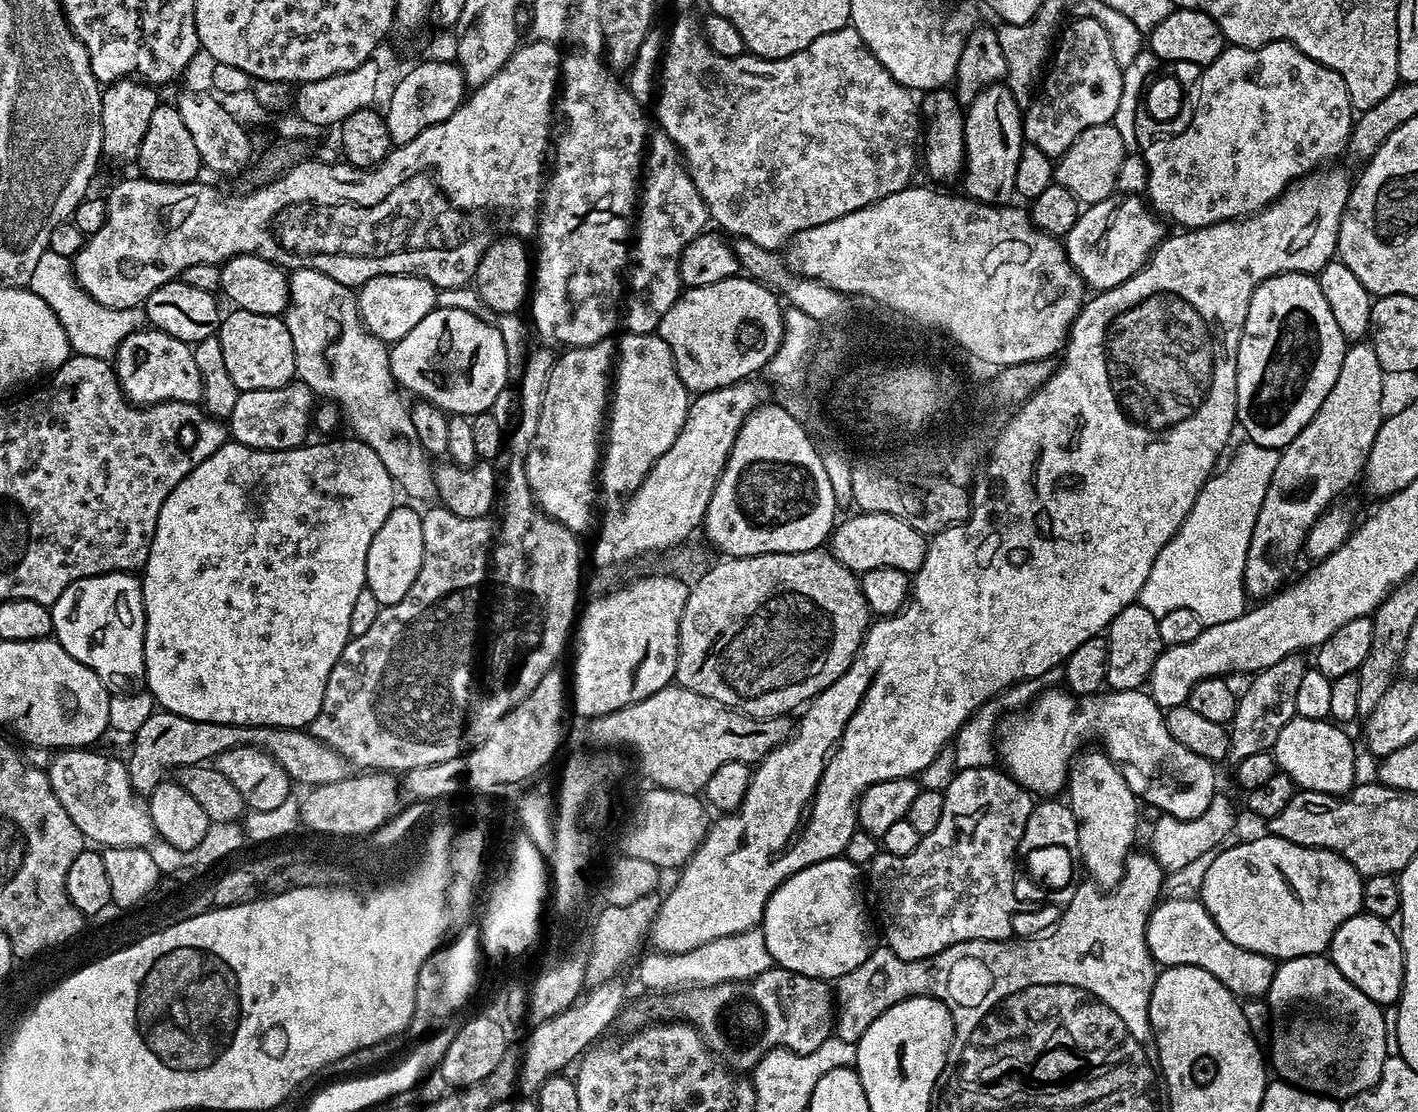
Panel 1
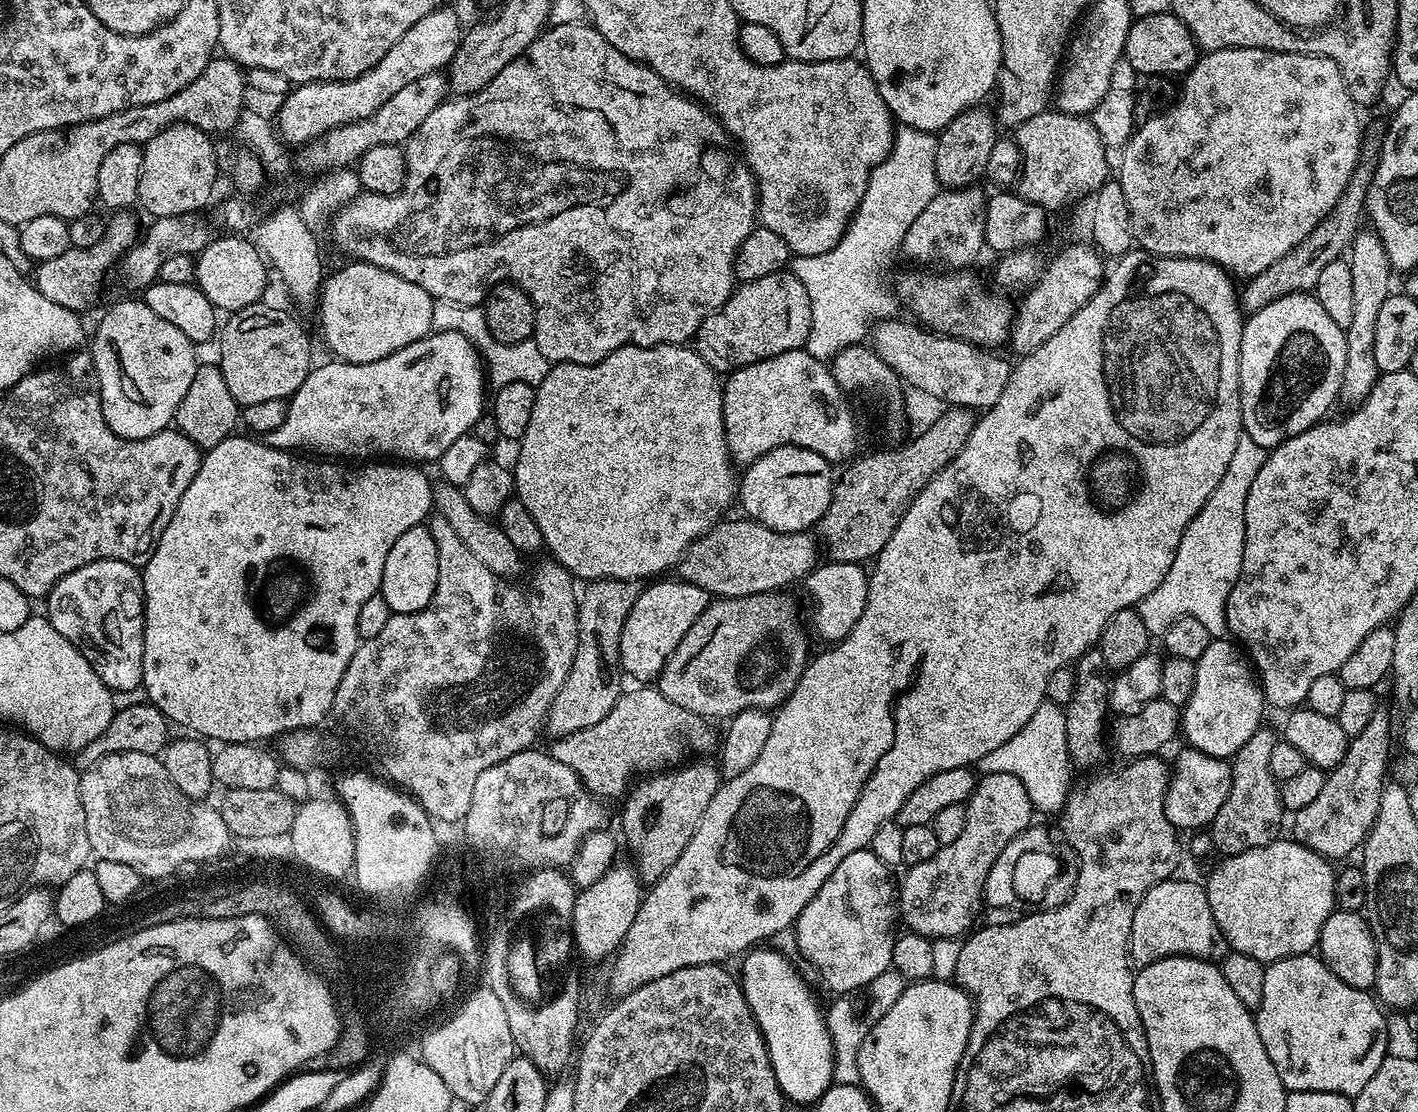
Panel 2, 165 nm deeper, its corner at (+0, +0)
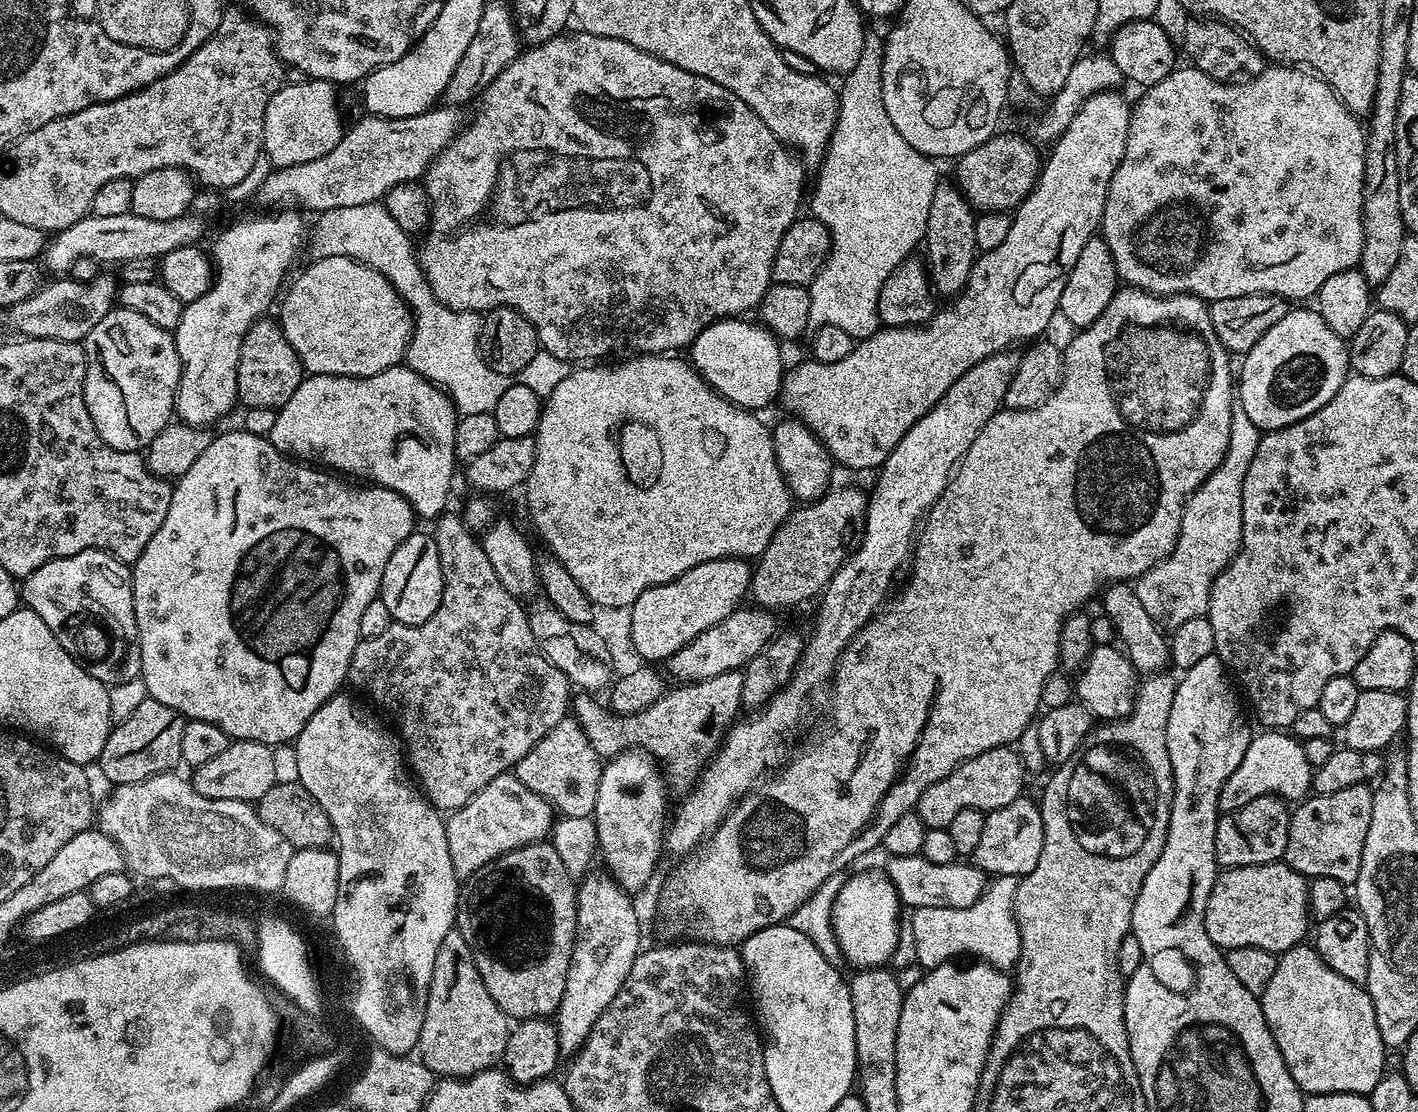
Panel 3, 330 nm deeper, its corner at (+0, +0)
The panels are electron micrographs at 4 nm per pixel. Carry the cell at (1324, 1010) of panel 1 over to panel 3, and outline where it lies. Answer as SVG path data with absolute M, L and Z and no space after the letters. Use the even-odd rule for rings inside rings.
M1301 942L1295 948L1279 953L1274 978L1259 997L1262 1014L1274 1034L1274 1042L1294 1078L1305 1094L1321 1092L1353 1092L1359 1096L1371 1094L1374 1086L1386 1075L1384 1055L1386 1049L1382 1034L1378 1034L1378 1018L1374 1018L1374 1002L1368 996L1367 987L1334 974L1326 962L1316 953L1315 947Z

